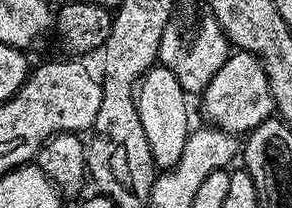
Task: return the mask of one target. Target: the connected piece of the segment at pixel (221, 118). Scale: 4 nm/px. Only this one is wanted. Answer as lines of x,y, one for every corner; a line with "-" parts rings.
238,50
212,76
208,88
200,95
202,110
211,127
223,130
235,136
245,136
255,130
264,120
275,113
272,92
269,91
268,76
261,60
254,53

